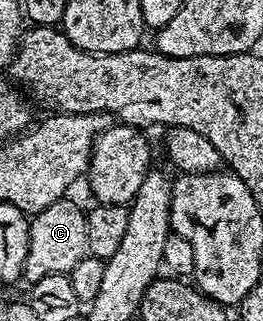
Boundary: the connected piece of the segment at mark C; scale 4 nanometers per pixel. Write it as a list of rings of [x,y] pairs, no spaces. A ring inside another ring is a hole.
[[[71,198],[53,202],[53,206],[45,206],[45,210],[30,217],[29,252],[25,254],[23,270],[23,280],[28,285],[41,282],[41,278],[49,278],[49,274],[70,274],[73,266],[77,266],[77,262],[89,254],[86,221],[87,212],[79,209]]]

